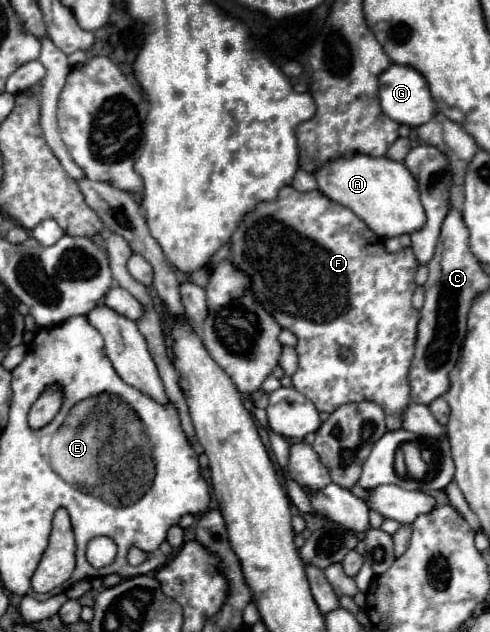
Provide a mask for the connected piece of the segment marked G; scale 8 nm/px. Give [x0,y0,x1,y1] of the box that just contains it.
[380,64,434,128]

